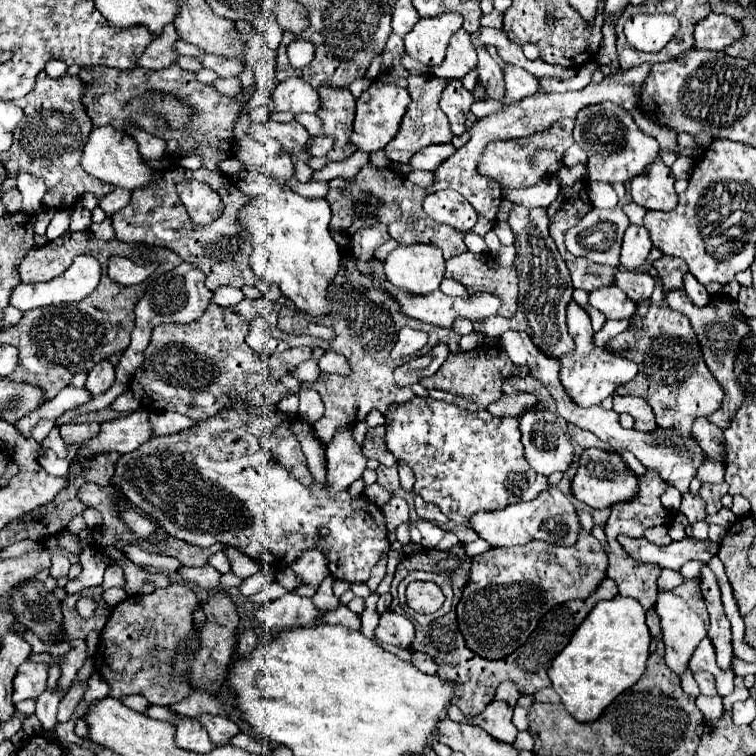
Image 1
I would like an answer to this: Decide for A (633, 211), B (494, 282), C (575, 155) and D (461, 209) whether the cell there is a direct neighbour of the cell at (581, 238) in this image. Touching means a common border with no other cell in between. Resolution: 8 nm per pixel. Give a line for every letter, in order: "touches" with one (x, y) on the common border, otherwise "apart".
A: touches (625, 214)
B: apart
C: apart
D: apart

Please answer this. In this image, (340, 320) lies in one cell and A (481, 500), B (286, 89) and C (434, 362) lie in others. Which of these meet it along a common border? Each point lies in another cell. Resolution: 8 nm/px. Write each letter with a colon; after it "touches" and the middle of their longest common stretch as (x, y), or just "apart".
A: touches (399, 404)
B: apart
C: touches (394, 379)

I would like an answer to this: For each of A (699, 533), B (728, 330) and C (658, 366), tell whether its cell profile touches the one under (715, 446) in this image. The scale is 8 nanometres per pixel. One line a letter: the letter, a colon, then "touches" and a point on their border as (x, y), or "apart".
A: apart
B: touches (714, 424)
C: touches (695, 420)

